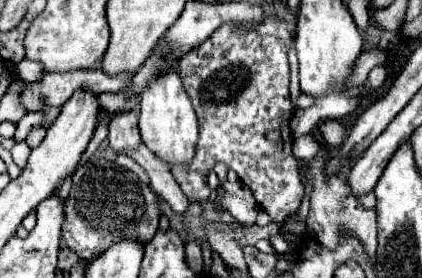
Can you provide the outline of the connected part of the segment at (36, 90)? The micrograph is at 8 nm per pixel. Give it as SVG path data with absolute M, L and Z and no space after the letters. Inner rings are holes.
M100 69L90 71L70 71L70 73L46 73L40 81L24 83L20 91L22 107L32 111L44 111L46 107L62 107L76 91L106 93L120 91L130 85L132 73L128 77L104 77Z

